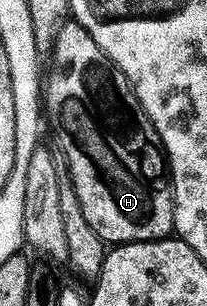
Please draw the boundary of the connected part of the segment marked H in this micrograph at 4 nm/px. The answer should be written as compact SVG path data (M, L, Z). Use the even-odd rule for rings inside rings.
M69 20L58 33L50 54L52 70L46 73L46 121L56 132L58 148L69 161L69 171L82 212L90 227L112 247L135 245L137 241L167 241L175 234L176 220L172 182L164 144L132 85L122 75L102 47L94 43L90 31Z

